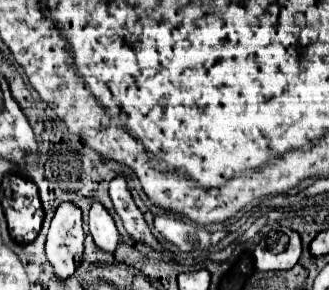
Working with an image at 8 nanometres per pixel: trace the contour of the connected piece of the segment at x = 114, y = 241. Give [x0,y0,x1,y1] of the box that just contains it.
[90,203,118,253]

